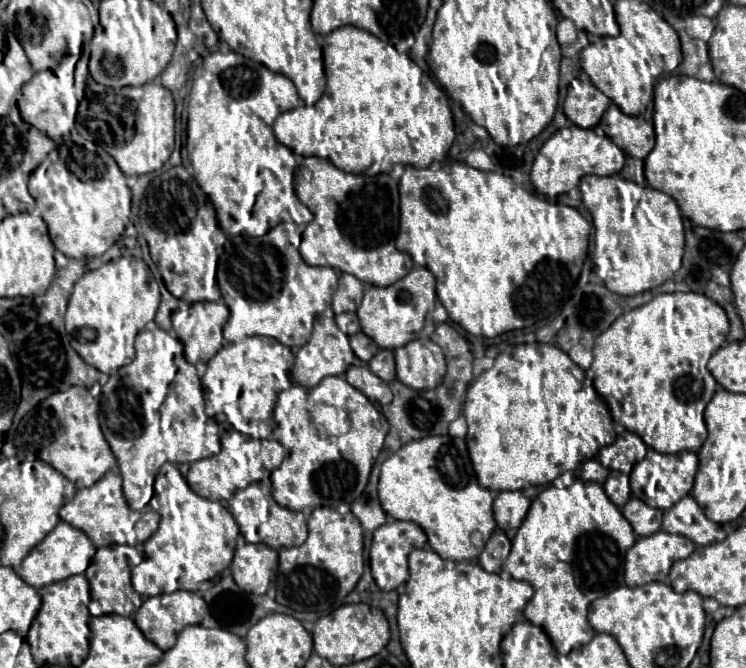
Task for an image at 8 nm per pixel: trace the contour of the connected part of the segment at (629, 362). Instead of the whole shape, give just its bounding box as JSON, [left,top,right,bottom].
[587,292,729,454]

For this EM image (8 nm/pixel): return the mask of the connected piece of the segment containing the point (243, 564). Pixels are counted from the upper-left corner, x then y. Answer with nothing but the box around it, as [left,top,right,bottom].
[233,544,278,594]

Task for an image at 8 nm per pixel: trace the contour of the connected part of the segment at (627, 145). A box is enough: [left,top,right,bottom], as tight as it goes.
[599,104,655,158]

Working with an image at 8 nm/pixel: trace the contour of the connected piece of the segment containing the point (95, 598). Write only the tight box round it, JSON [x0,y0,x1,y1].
[85,546,143,617]

